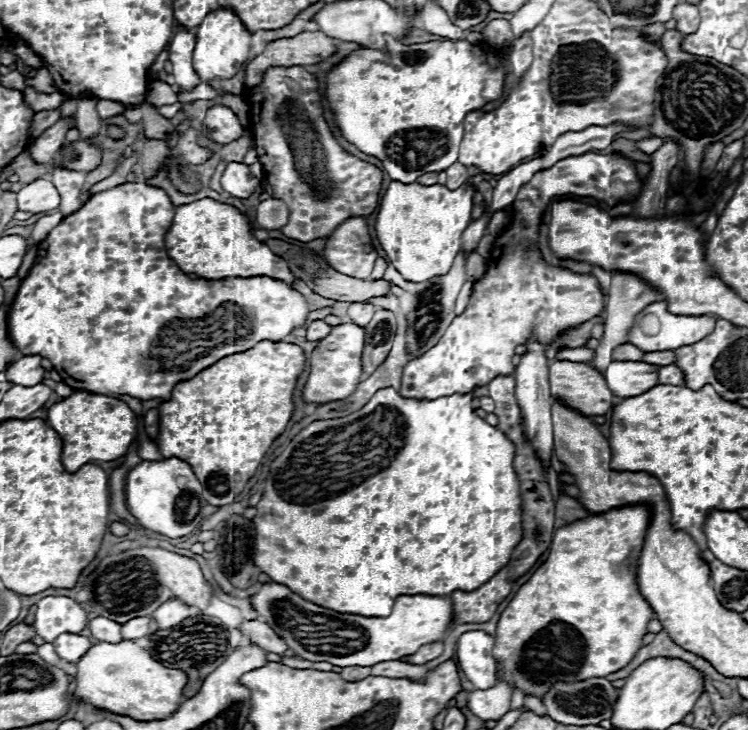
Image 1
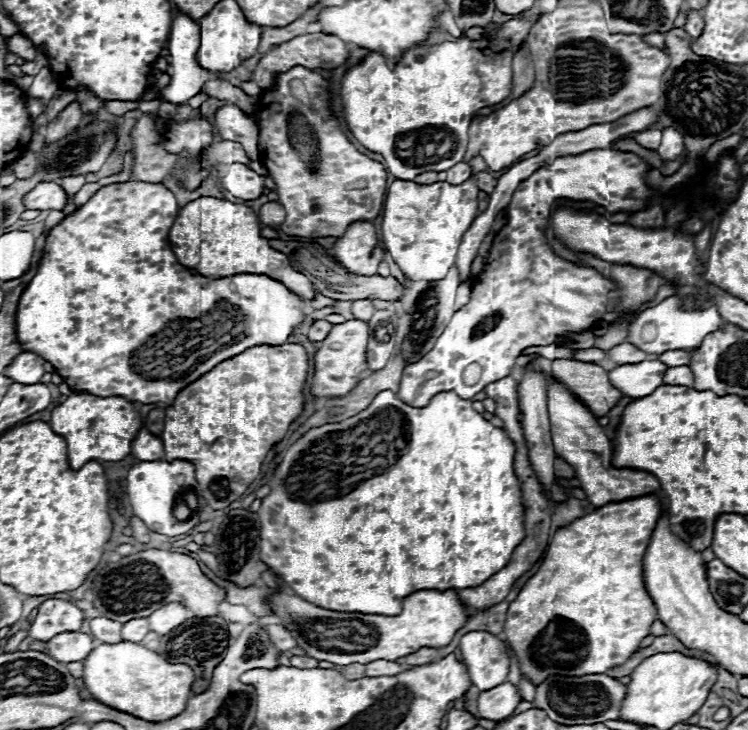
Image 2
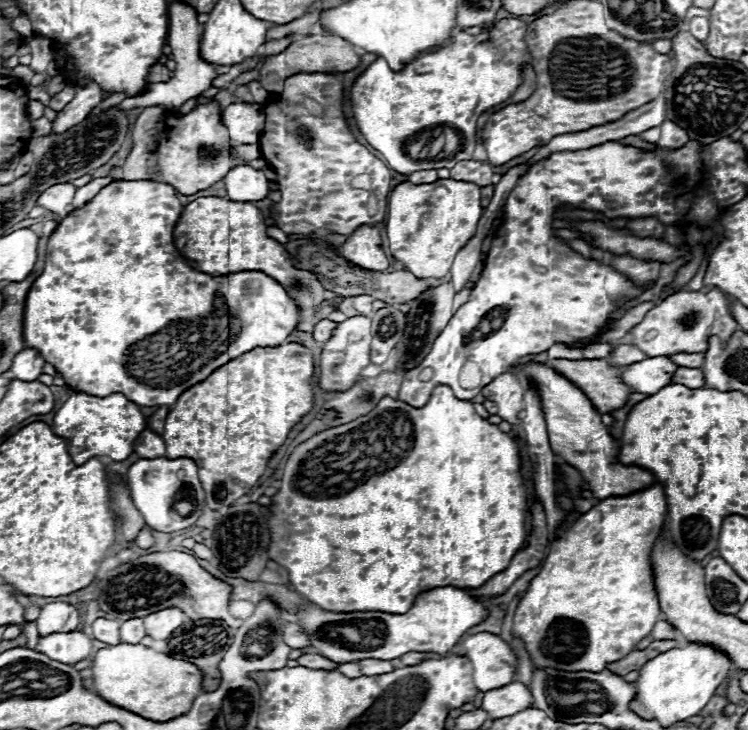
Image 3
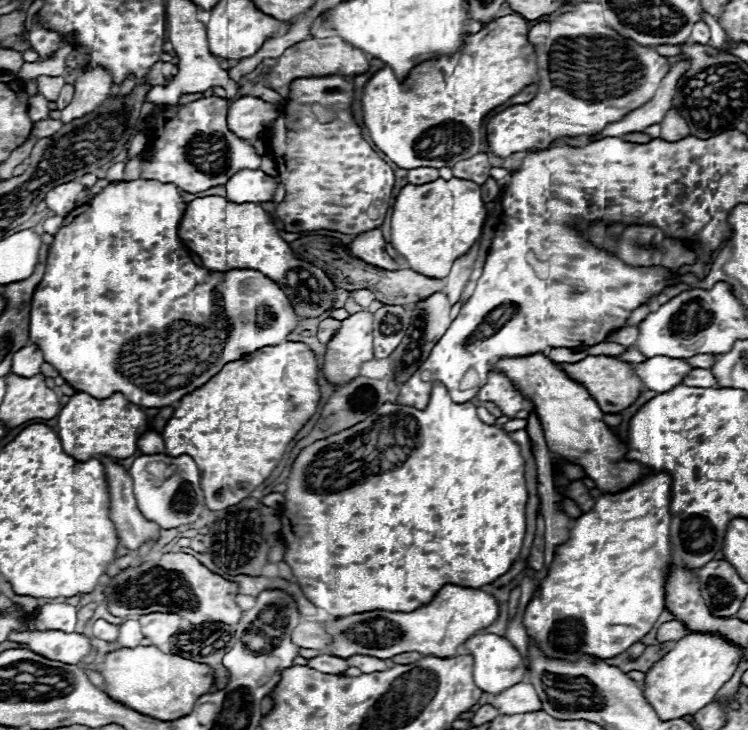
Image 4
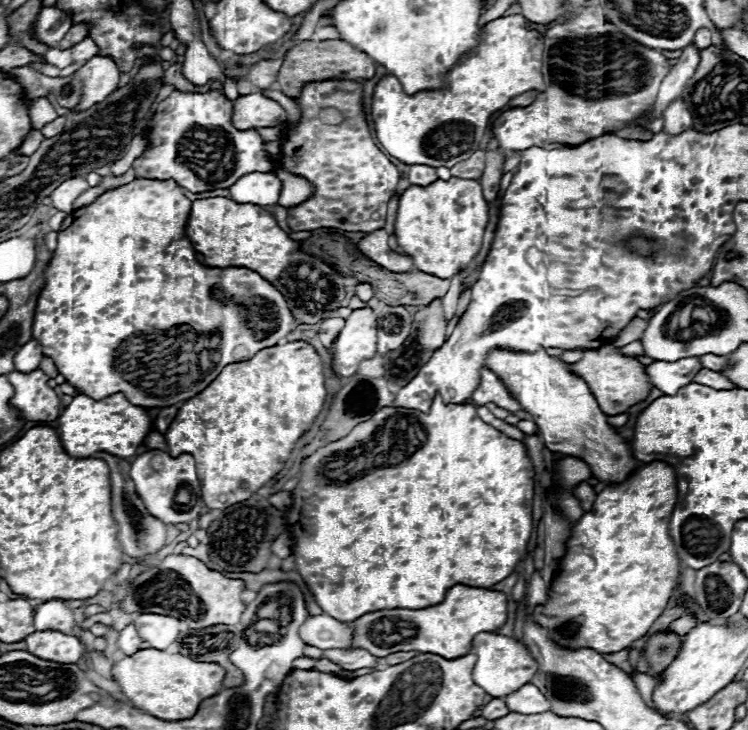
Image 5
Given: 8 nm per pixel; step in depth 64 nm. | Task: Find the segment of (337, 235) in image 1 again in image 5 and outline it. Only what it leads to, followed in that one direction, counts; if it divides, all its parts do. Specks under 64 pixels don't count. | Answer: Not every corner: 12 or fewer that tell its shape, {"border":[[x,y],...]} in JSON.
{"border":[[384,228],[358,242],[364,256],[390,272],[414,272],[408,254],[388,246]]}

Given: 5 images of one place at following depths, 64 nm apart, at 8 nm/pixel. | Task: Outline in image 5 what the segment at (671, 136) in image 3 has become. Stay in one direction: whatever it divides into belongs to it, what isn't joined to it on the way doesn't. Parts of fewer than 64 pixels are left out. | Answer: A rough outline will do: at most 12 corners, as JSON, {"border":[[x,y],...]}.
{"border":[[672,100],[664,110],[664,130],[676,134],[692,126],[686,102]]}

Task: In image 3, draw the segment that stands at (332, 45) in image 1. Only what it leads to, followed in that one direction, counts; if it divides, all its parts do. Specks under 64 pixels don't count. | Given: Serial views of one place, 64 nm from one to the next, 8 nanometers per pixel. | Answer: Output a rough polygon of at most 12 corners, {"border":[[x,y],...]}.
{"border":[[302,36],[260,76],[280,94],[292,74],[350,72],[362,60],[340,36]]}

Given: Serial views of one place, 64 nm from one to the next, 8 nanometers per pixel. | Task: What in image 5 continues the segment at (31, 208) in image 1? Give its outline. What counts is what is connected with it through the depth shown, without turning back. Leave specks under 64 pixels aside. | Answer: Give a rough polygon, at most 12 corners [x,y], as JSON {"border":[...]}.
{"border":[[84,176],[62,182],[52,206],[70,214],[74,200],[90,186]]}

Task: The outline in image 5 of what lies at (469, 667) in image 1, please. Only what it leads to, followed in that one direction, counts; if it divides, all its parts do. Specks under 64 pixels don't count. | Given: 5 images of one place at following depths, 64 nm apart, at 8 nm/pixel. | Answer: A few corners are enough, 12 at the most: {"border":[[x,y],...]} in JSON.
{"border":[[482,632],[474,682],[490,696],[530,684],[538,662],[526,644]]}

